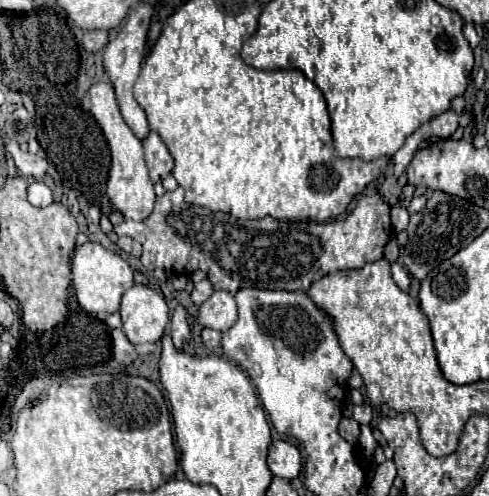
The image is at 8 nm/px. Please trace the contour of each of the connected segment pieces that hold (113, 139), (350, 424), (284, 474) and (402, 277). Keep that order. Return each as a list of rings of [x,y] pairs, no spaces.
[[[109,81],[95,83],[89,89],[89,95],[91,95],[91,113],[97,119],[99,127],[103,129],[103,135],[105,135],[105,139],[109,143],[109,149],[111,149],[111,171],[109,171],[109,179],[107,179],[107,197],[123,213],[125,219],[143,221],[153,211],[155,191],[153,191],[153,183],[151,183],[149,175],[147,175],[145,161],[143,161],[141,141],[137,139],[137,135],[123,121],[123,117],[119,113],[119,107],[117,107],[117,101],[115,101],[113,87],[111,87]]]
[[[341,419],[339,423],[339,435],[349,441],[349,443],[357,443],[357,437],[359,437],[359,423],[355,419]]]
[[[273,441],[269,445],[269,457],[267,457],[269,469],[275,477],[281,479],[295,479],[301,473],[301,453],[293,443],[287,441]]]
[[[393,263],[391,273],[393,273],[393,281],[397,283],[397,287],[403,291],[409,291],[409,273],[405,271],[405,267],[401,267],[399,263]]]

